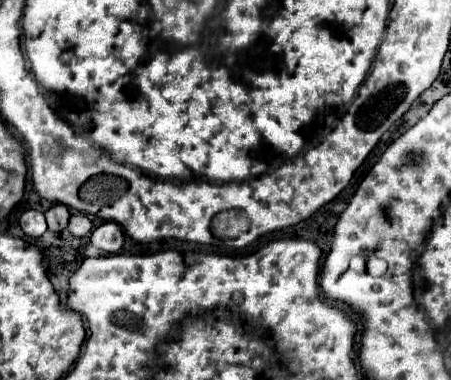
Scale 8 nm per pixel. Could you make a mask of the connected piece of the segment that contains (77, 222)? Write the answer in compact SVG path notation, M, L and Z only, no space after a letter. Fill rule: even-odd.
M74 213L74 215L70 217L68 231L70 231L72 235L76 235L76 237L88 235L88 233L92 231L92 221L90 221L90 217L84 215L84 213Z

